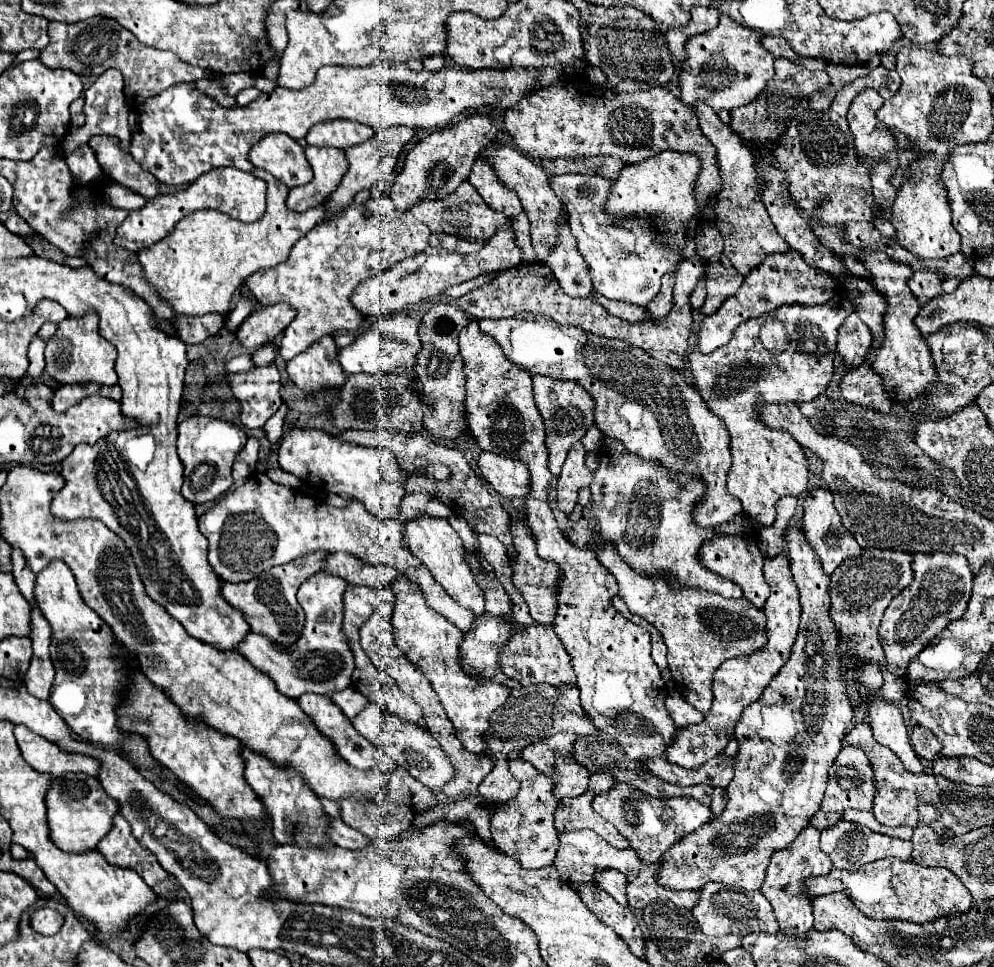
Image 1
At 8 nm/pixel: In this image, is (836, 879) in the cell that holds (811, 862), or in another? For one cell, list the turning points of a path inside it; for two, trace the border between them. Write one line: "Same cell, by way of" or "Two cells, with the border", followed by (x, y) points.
Two cells, with the border (811, 902), (809, 900), (809, 897), (806, 897), (806, 893), (803, 892), (805, 880), (810, 877), (827, 875), (834, 867)

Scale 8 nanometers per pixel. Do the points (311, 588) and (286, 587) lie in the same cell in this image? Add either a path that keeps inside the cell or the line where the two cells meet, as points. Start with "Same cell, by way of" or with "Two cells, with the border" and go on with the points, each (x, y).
Two cells, with the border (297, 642), (302, 636), (305, 623), (305, 611), (297, 600), (297, 591), (307, 578), (310, 578), (318, 571), (322, 571)

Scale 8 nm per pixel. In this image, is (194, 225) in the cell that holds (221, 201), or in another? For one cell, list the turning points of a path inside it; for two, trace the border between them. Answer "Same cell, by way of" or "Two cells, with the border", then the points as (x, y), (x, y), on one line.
Two cells, with the border (175, 229), (180, 221), (184, 221), (189, 214), (197, 213), (199, 210), (216, 210), (218, 213), (227, 214), (227, 216), (233, 218)

